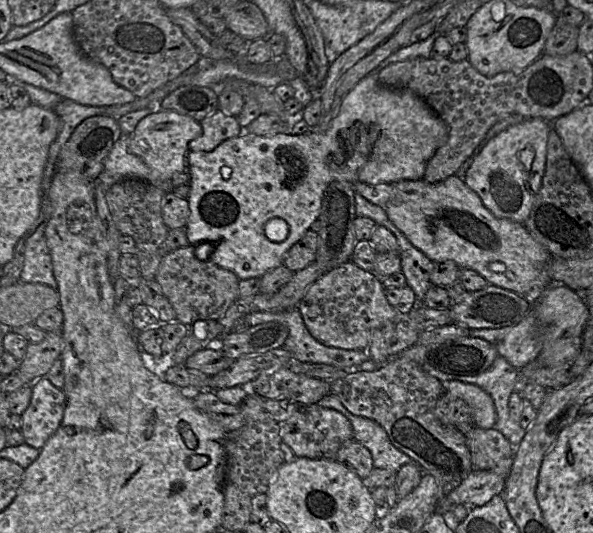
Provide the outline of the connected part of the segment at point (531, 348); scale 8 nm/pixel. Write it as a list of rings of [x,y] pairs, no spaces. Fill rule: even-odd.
[[[531,308],[515,325],[498,329],[471,329],[469,336],[494,345],[498,354],[517,370],[534,361],[541,351],[540,331]]]

